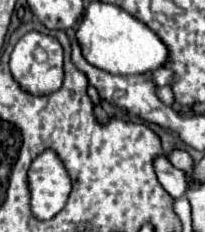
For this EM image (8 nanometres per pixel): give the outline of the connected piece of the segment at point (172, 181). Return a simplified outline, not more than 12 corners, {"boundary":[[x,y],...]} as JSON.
{"boundary":[[163,154],[153,160],[161,186],[173,198],[183,196],[185,174]]}

